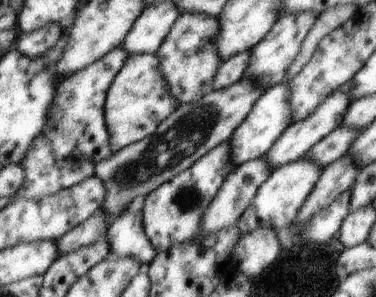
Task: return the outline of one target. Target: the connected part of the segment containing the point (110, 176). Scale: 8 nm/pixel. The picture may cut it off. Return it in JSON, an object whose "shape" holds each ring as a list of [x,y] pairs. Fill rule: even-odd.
{"shape":[[[244,75],[238,83],[223,90],[213,90],[198,103],[182,104],[150,137],[99,163],[95,174],[103,184],[107,184],[107,200],[103,209],[110,222],[144,200],[161,184],[193,167],[208,152],[227,143],[266,92],[267,84],[263,84],[263,80]]]}

